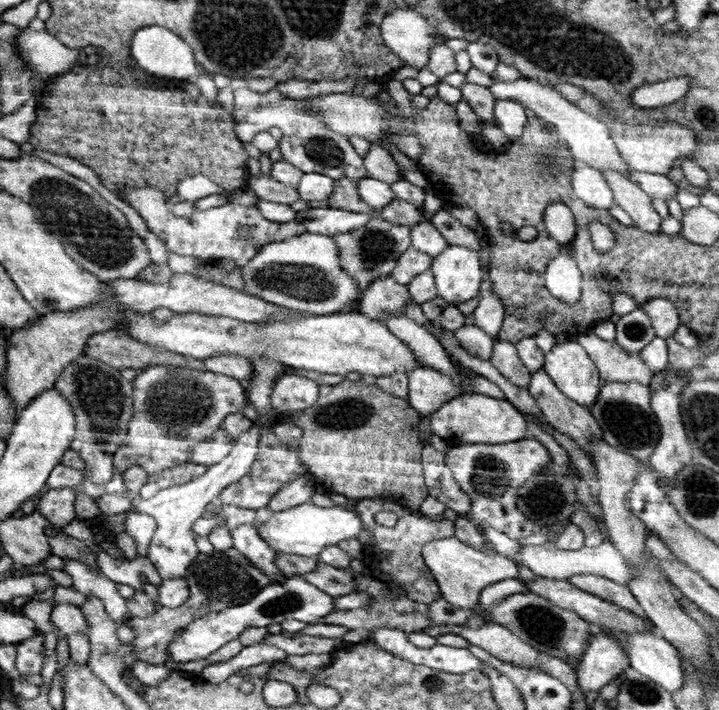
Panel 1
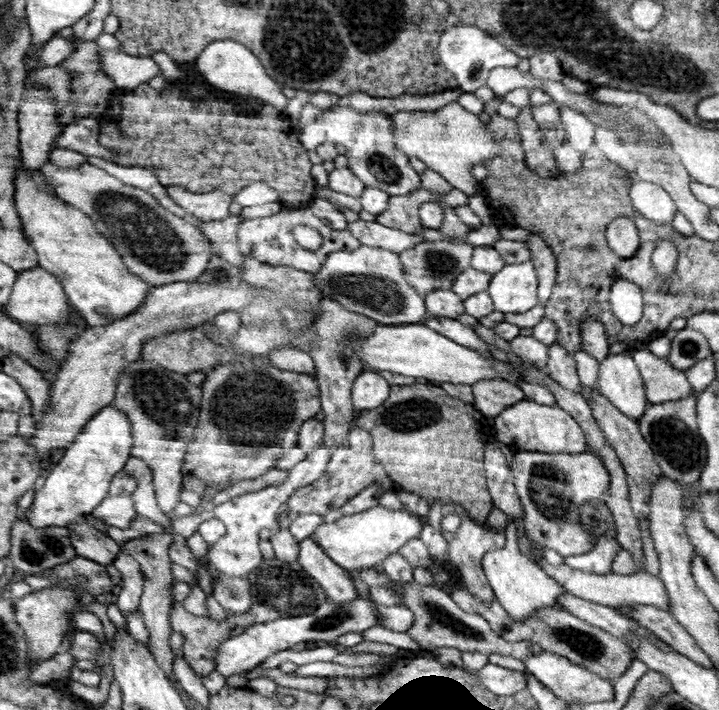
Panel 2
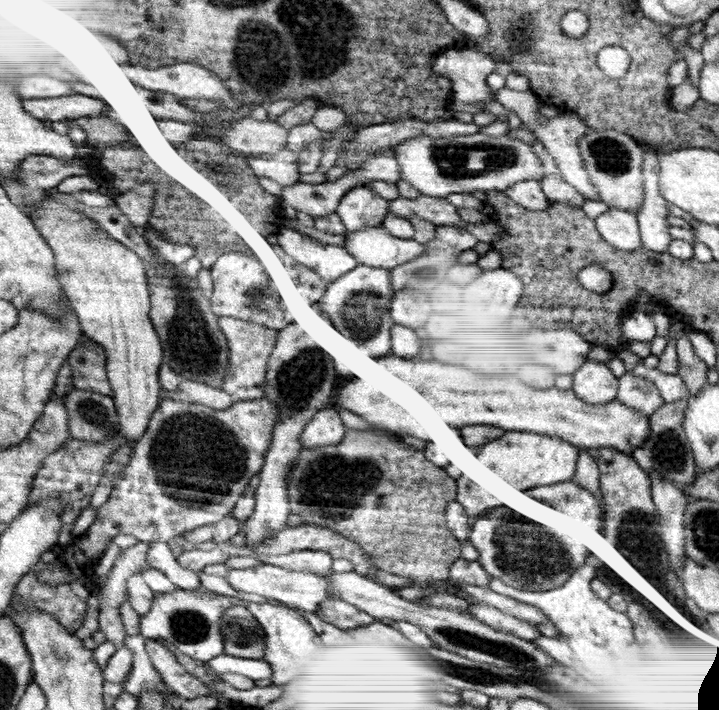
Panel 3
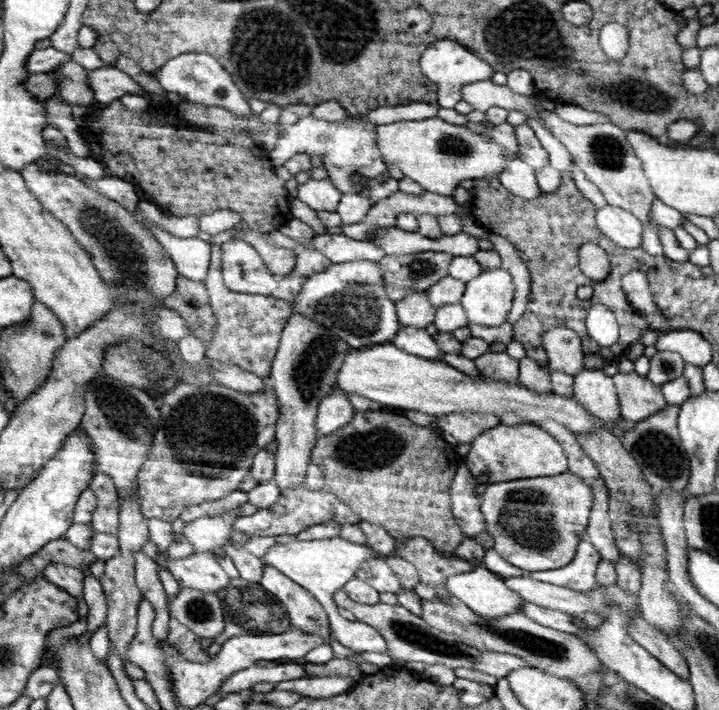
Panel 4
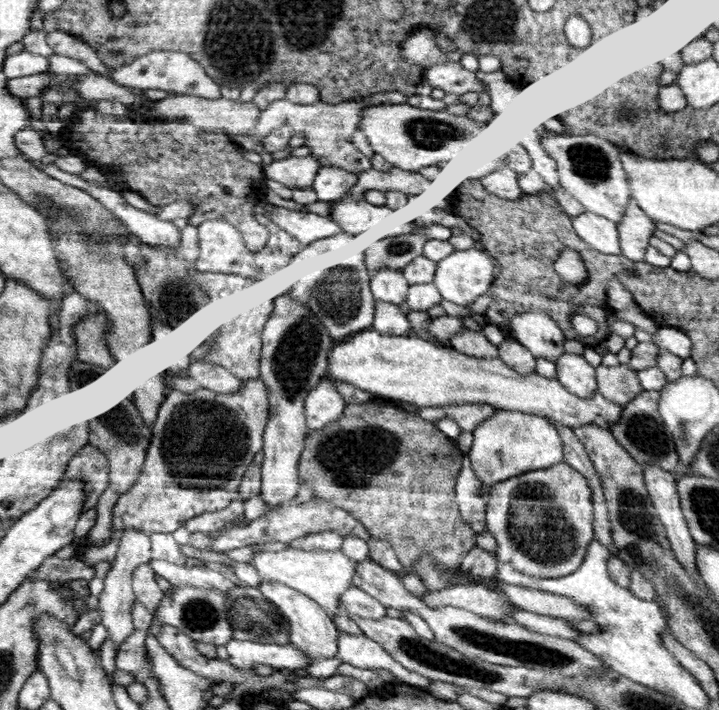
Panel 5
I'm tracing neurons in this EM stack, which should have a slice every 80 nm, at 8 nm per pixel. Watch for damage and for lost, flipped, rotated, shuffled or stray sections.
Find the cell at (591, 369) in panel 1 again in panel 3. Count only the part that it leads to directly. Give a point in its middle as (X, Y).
(594, 381)

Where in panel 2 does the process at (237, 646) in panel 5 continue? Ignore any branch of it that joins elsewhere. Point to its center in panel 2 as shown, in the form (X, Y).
(246, 652)

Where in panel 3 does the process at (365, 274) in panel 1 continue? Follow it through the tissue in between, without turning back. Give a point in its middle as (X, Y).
(425, 273)

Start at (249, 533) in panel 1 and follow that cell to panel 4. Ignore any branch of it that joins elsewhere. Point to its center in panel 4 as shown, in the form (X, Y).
(307, 614)

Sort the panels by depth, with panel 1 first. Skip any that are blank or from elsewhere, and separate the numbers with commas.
1, 2, 4, 5, 3

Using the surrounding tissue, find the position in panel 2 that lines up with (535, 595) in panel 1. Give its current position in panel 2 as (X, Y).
(588, 620)

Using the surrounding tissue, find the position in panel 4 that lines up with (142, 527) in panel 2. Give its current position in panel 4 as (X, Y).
(106, 551)

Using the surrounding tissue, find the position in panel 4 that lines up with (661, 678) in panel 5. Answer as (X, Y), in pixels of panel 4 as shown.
(636, 670)

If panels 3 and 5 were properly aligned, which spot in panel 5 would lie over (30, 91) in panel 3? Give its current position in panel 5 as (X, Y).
(18, 68)

